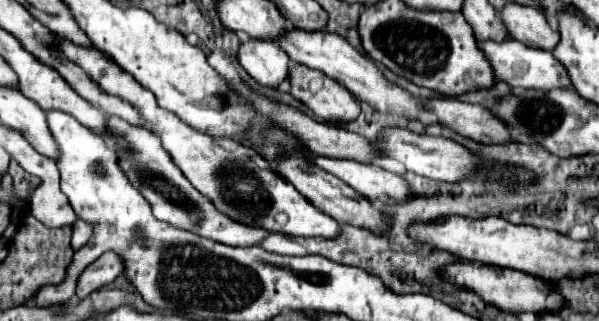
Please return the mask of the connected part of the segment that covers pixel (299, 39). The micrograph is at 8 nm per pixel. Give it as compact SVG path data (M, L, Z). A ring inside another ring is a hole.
M293 27L289 31L283 31L275 39L275 43L289 55L291 61L307 65L311 69L319 69L327 77L337 79L341 85L345 85L355 95L355 99L371 103L371 107L375 107L381 113L387 113L389 105L399 105L399 107L403 107L407 111L409 117L415 119L419 115L419 111L423 109L423 105L417 99L409 97L407 91L403 91L401 87L397 87L393 83L389 83L369 57L365 57L359 51L355 51L343 37L339 37L335 33L327 33L327 31L303 31L303 29Z

